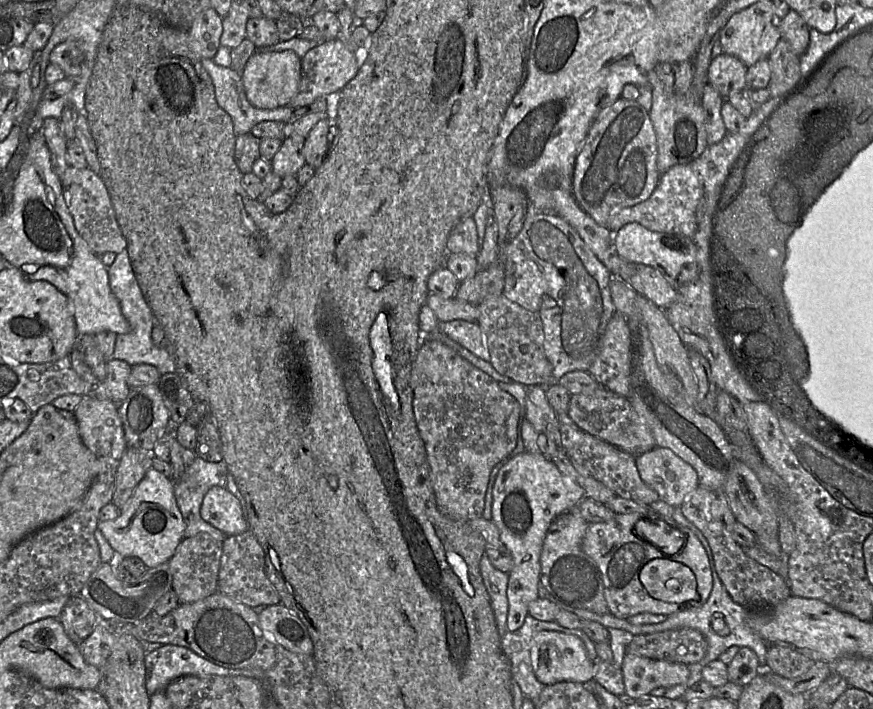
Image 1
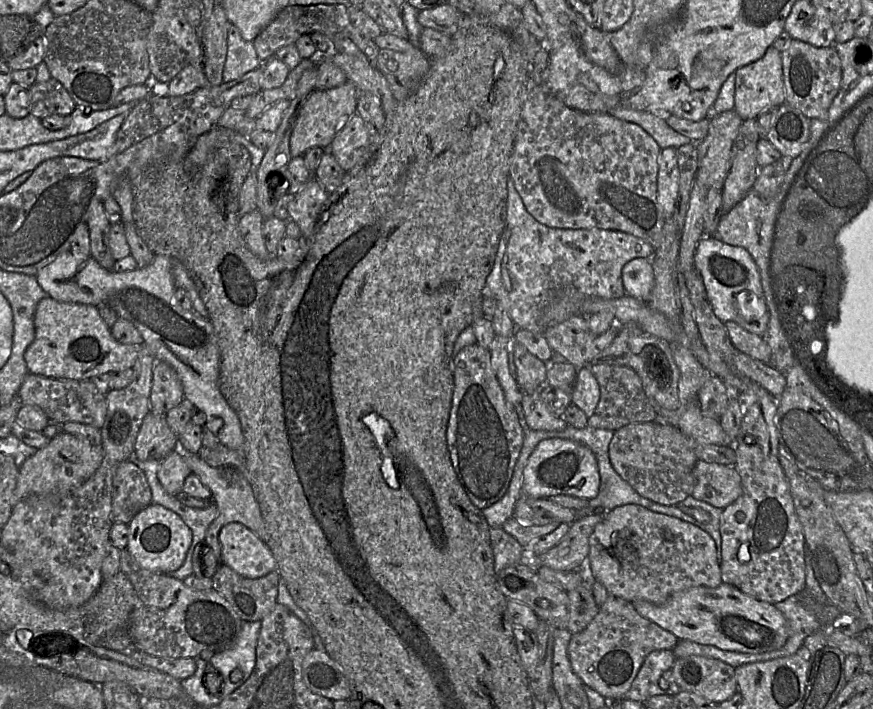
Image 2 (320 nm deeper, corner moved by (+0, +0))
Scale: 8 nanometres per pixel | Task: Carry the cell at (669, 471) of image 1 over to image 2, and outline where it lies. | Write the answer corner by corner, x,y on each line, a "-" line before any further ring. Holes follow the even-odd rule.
698,460
693,474
696,480
691,497
724,509
742,494
741,477
734,466

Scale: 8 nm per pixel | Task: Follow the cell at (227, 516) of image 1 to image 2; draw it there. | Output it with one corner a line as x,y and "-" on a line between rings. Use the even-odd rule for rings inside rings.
229,523
219,533
221,564
239,575
256,579
276,571
276,561
268,546
249,528

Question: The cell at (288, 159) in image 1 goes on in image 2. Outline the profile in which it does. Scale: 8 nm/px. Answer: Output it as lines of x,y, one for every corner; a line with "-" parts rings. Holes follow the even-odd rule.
312,176
288,203
289,219
299,226
302,239
308,239
313,233
319,211
328,197
329,193

